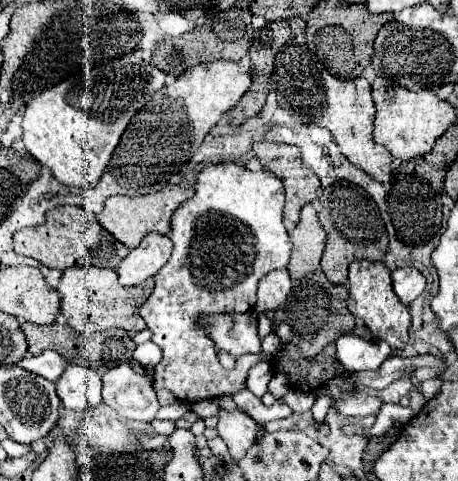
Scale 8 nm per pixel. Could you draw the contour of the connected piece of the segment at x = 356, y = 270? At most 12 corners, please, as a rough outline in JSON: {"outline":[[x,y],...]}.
{"outline":[[354,260],[348,310],[378,340],[402,350],[408,308],[382,262]]}

